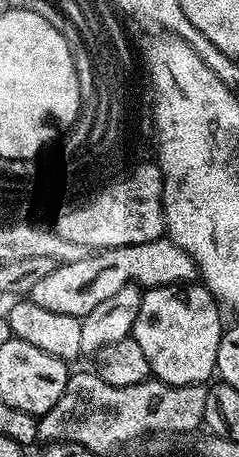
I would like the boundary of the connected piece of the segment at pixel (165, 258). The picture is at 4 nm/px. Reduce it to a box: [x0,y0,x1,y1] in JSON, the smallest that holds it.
[32,236,199,318]

